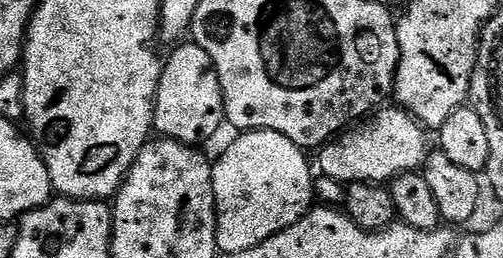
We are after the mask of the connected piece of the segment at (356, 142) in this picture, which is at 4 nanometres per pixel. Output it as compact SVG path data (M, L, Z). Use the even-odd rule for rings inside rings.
M398 106L374 112L366 121L352 126L318 152L317 171L320 176L332 178L344 185L352 183L390 184L392 179L407 171L419 171L429 154L428 132L409 114Z

